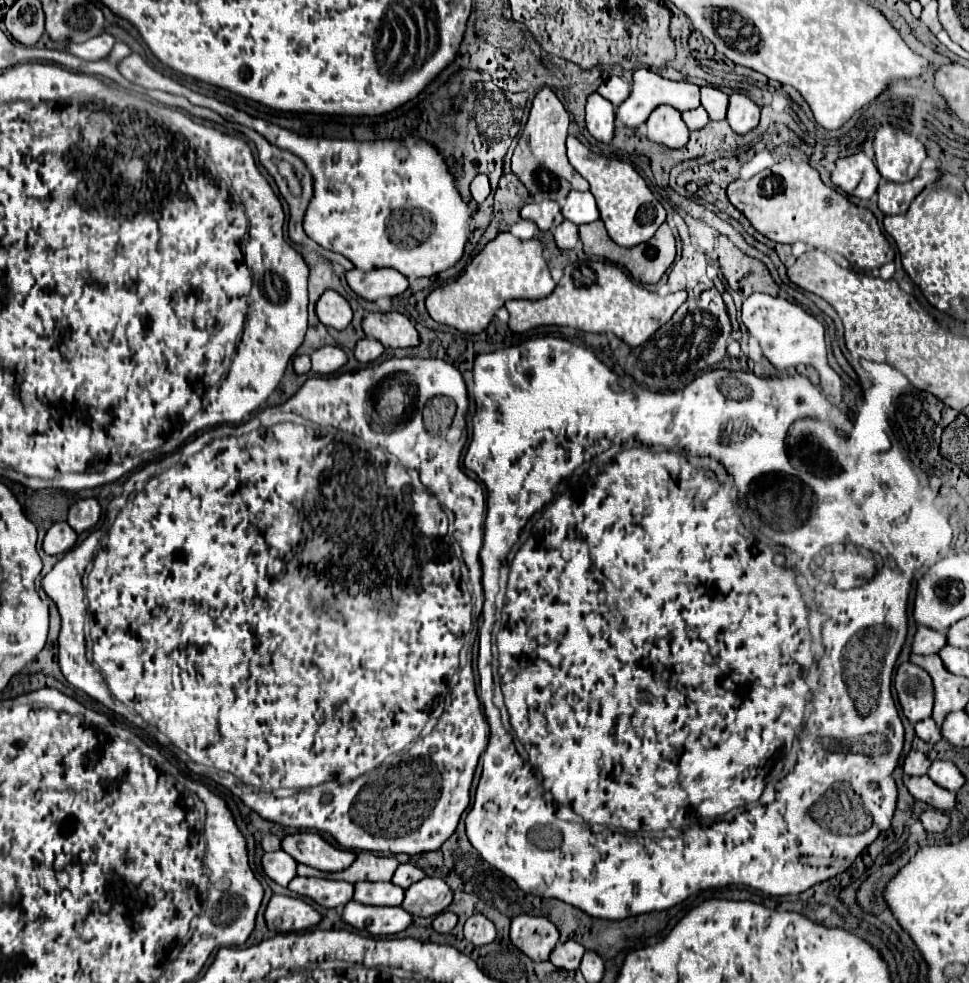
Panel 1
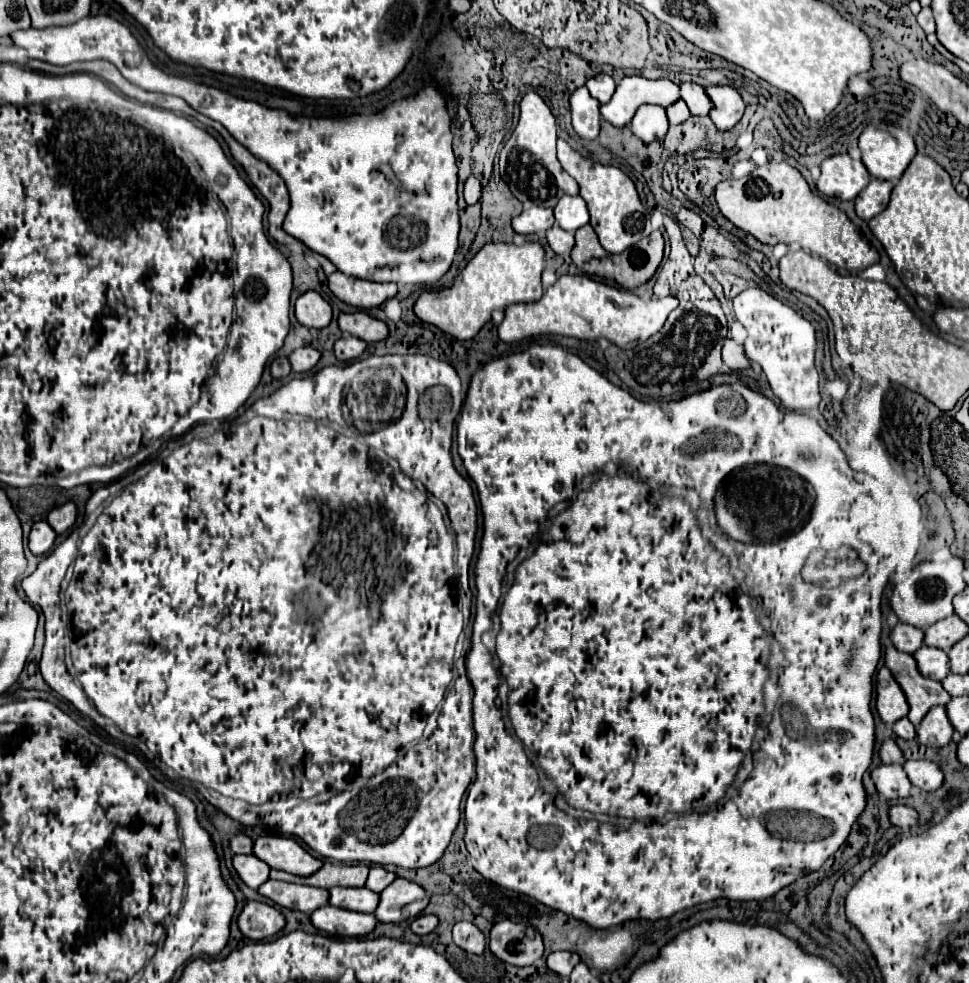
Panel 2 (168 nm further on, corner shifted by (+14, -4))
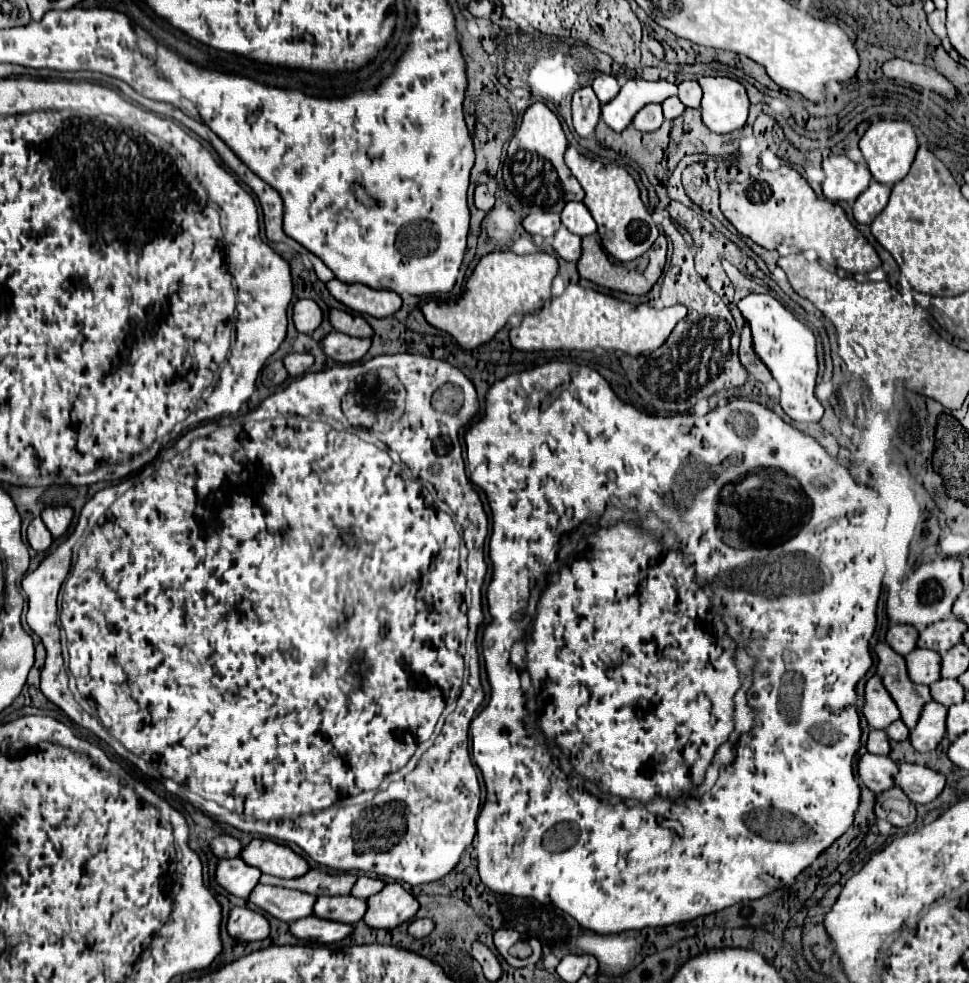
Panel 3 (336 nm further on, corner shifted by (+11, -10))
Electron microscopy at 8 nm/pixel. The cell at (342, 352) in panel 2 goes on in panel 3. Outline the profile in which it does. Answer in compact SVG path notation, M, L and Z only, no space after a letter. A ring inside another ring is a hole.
M331 333L323 339L323 351L337 363L357 363L371 347L369 339L355 339L343 333Z

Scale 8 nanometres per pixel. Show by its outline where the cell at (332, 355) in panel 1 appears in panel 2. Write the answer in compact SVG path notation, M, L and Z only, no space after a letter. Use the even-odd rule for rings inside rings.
M300 347L288 355L294 373L308 373L320 359L320 351L314 347Z

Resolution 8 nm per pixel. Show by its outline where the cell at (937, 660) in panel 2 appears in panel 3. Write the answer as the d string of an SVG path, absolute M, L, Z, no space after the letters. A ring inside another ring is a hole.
M913 649L907 657L907 669L909 677L915 683L921 685L931 685L941 679L941 657L935 651L927 649Z

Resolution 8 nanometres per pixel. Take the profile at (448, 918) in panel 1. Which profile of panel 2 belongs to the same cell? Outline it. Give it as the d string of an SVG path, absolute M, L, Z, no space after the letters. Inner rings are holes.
M420 915L410 923L410 929L416 935L428 935L430 931L434 931L434 927L438 925L438 917L436 915Z

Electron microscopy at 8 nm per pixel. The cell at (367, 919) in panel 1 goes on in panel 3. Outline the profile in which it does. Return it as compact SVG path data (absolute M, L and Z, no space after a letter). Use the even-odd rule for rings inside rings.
M309 915L309 917L303 917L295 923L291 923L291 933L303 941L331 945L331 943L339 943L345 937L349 937L353 933L353 925Z

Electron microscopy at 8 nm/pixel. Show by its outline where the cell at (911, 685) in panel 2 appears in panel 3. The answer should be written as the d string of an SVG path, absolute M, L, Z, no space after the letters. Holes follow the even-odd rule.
M887 643L877 645L877 655L879 655L877 675L883 679L883 685L897 703L903 723L909 729L913 729L917 725L917 717L923 711L923 705L931 701L929 687L917 685L909 679L905 659L897 655Z

